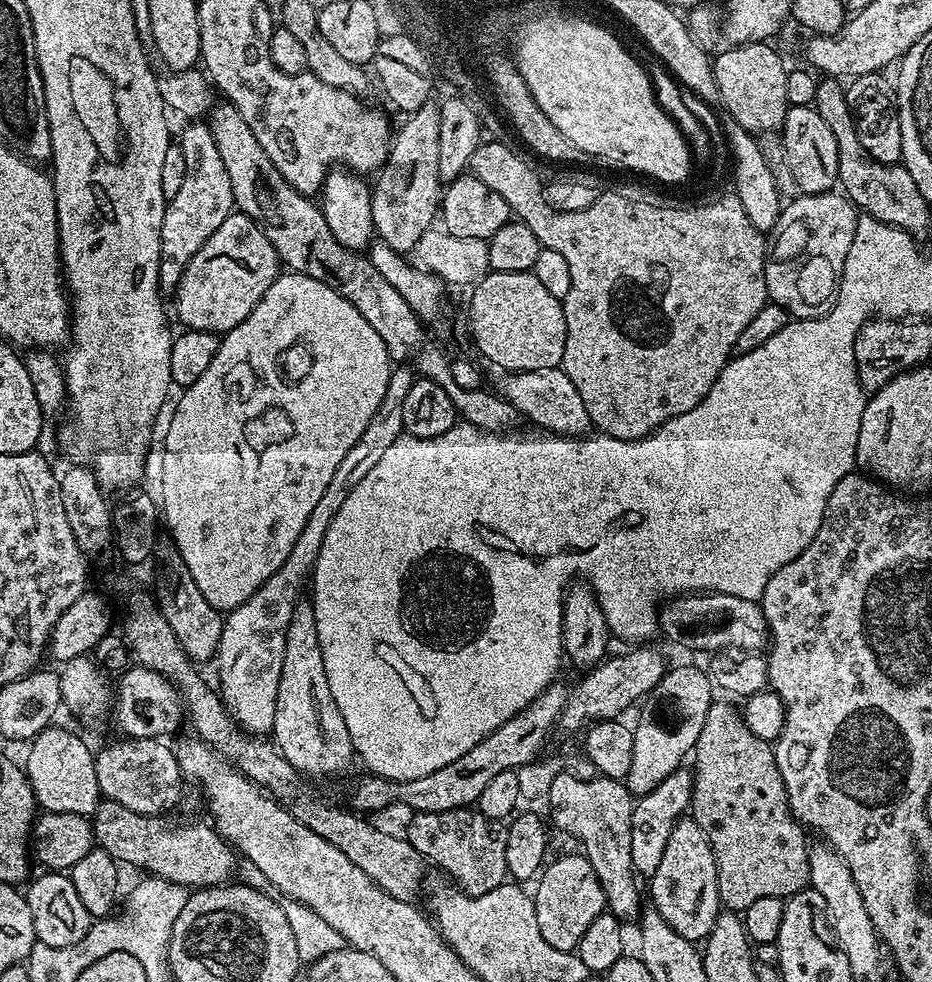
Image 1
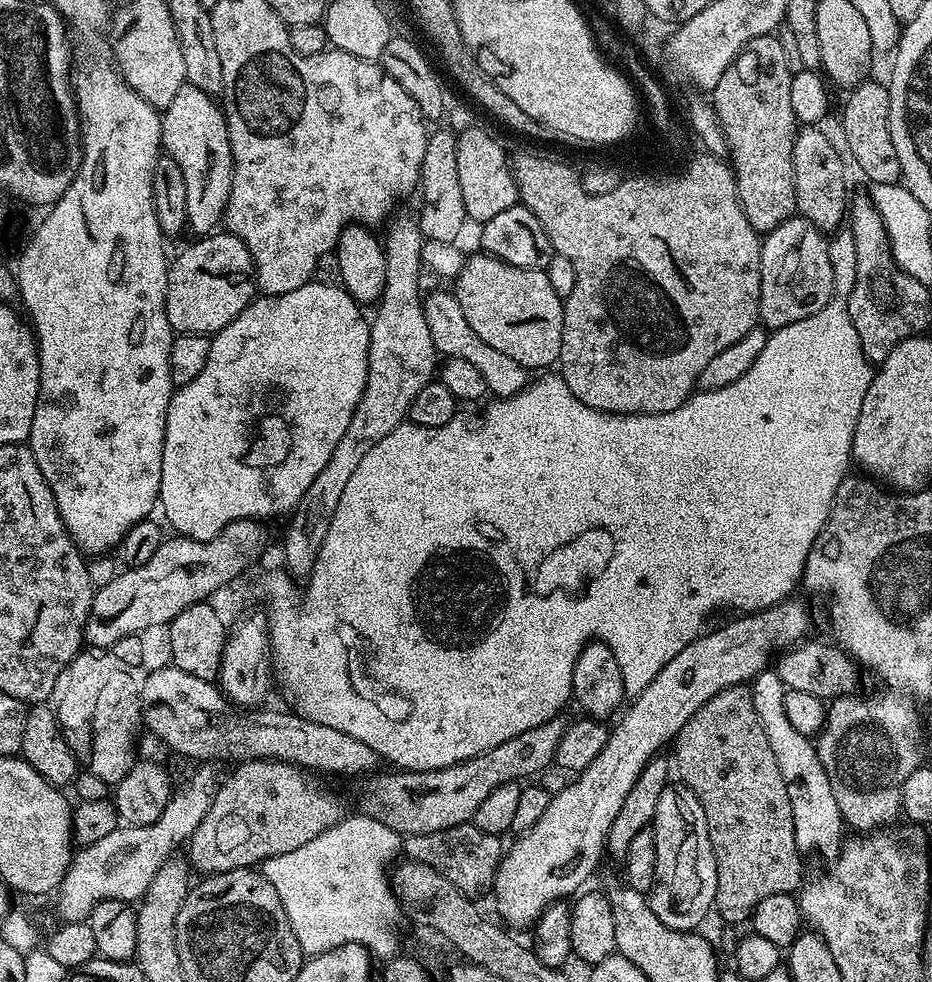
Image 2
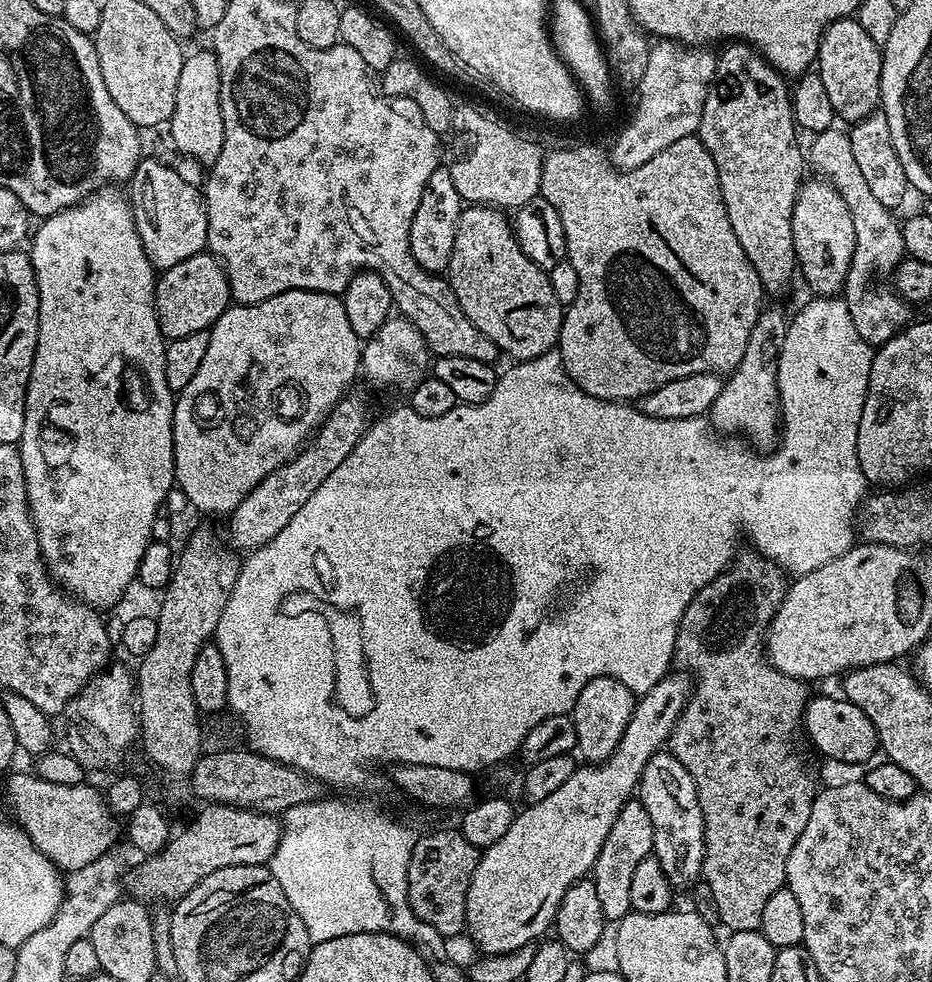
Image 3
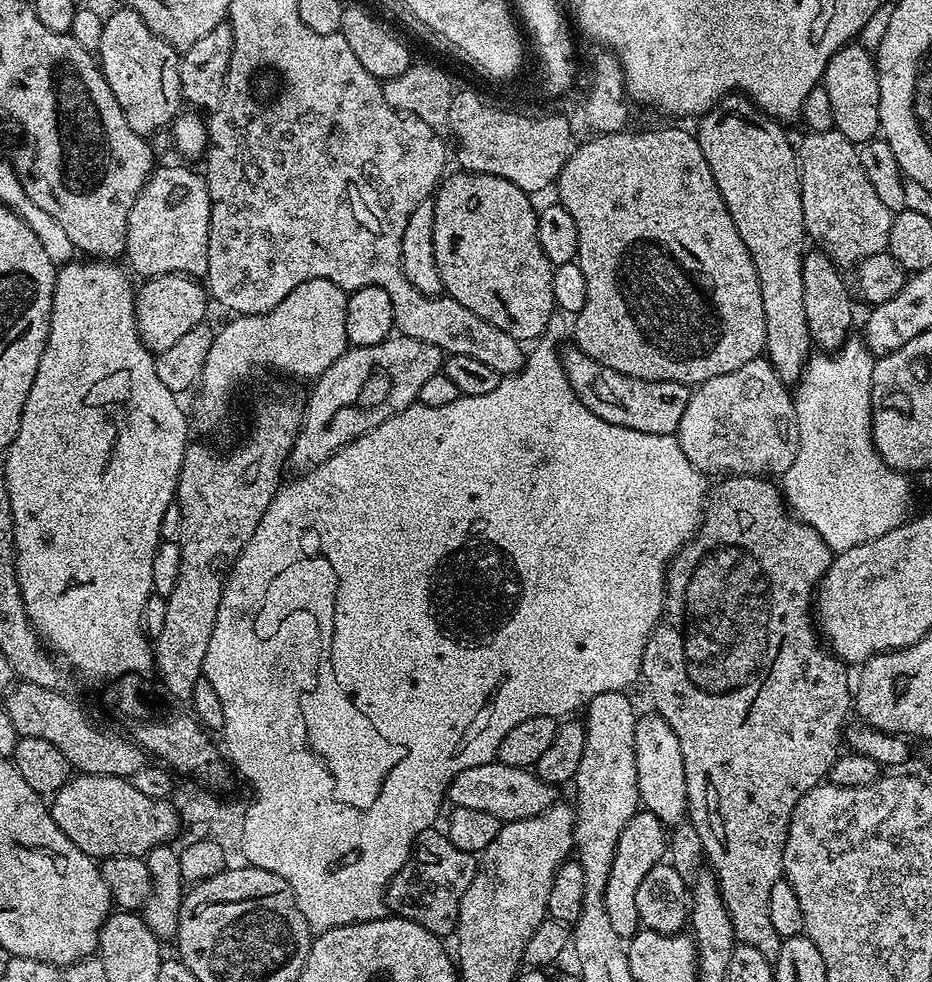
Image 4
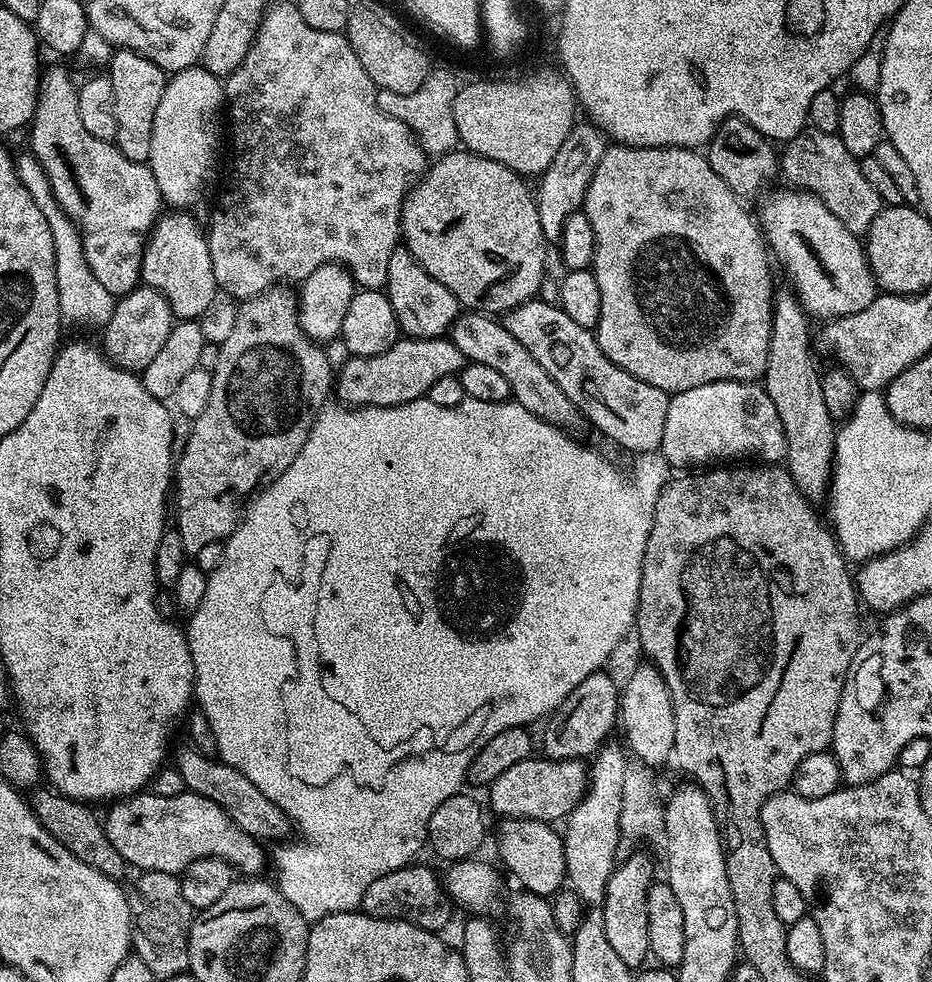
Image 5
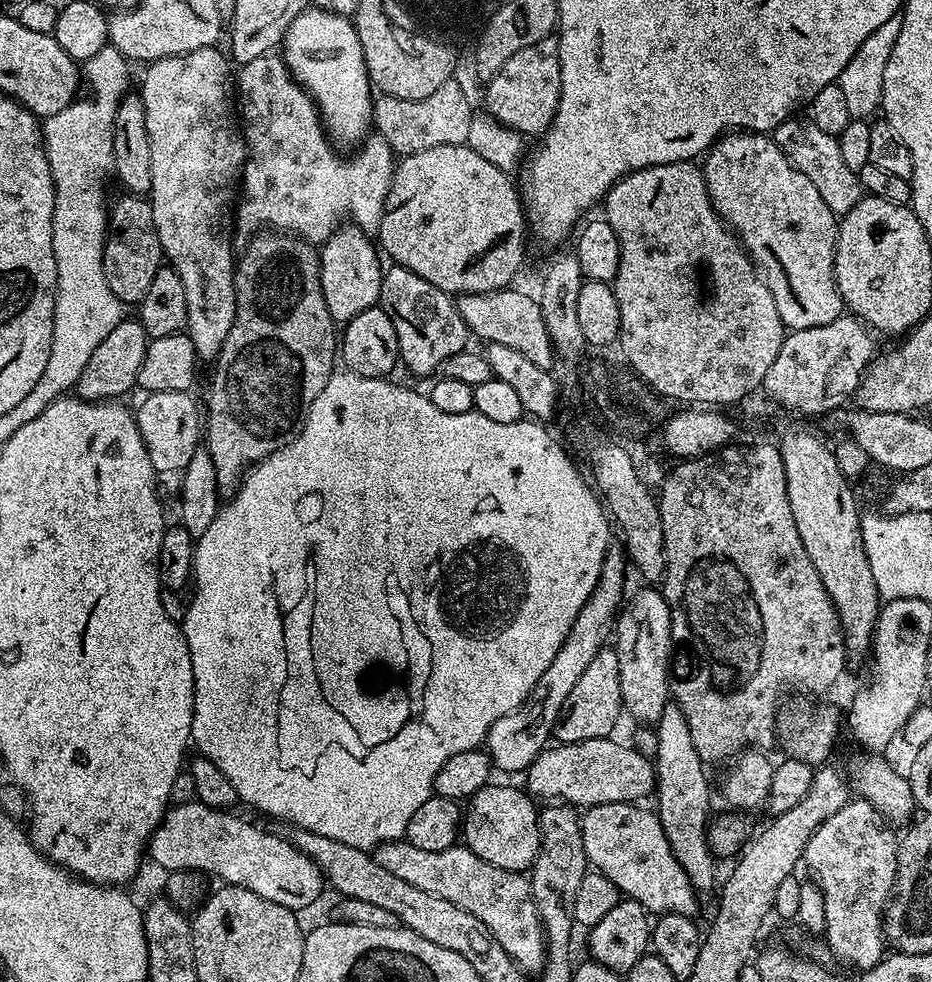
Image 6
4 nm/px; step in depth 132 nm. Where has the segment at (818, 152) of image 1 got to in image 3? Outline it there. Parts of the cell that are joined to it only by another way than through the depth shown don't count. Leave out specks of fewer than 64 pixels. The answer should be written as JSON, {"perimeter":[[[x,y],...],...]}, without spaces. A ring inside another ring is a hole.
{"perimeter":[[[810,178],[801,183],[798,198],[794,204],[794,214],[791,216],[791,229],[798,272],[813,291],[812,294],[816,296],[839,295],[843,291],[845,278],[848,277],[857,235],[854,234],[854,220],[850,215],[849,207],[831,183],[823,178]]]}

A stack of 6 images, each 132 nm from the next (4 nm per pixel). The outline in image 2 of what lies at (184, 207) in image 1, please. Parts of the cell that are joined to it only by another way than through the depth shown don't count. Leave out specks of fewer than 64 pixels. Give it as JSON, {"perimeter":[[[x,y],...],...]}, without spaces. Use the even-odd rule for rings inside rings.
{"perimeter":[[[185,82],[178,90],[178,94],[174,94],[170,106],[162,110],[160,143],[166,155],[174,158],[174,162],[178,162],[178,170],[182,170],[182,179],[186,182],[187,227],[193,228],[196,234],[211,234],[217,231],[224,219],[224,208],[228,205],[232,185],[232,147],[223,107],[213,96],[198,90],[198,86]]]}

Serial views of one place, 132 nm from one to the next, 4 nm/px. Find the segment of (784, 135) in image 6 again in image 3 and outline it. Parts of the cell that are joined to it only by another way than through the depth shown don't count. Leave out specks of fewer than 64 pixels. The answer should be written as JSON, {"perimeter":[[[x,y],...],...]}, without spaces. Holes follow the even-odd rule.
{"perimeter":[[[833,126],[827,128],[825,132],[817,132],[811,137],[811,140],[812,145],[809,148],[807,145],[806,148],[811,171],[813,168],[816,171],[813,173],[817,177],[827,180],[836,188],[838,194],[846,202],[846,206],[849,207],[850,215],[854,220],[854,234],[857,235],[857,240],[854,242],[853,260],[850,262],[848,277],[845,278],[842,291],[842,298],[846,302],[848,313],[854,322],[854,330],[858,330],[858,338],[865,340],[869,346],[879,346],[888,340],[896,340],[899,337],[899,332],[903,333],[910,324],[910,319],[908,320],[909,305],[898,295],[895,287],[889,283],[893,279],[896,267],[906,256],[904,239],[900,237],[901,225],[898,220],[896,224],[895,218],[892,217],[895,215],[886,206],[882,206],[882,202],[878,202],[878,198],[874,198],[869,184],[866,183],[866,177],[858,167],[858,161],[854,159],[850,138],[843,127],[840,129],[840,126]]]}

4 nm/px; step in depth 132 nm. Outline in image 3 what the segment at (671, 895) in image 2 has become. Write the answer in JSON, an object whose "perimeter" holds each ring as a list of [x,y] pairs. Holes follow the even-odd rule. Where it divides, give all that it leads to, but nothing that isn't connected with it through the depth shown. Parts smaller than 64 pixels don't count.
{"perimeter":[[[661,750],[646,762],[638,799],[642,806],[646,806],[646,814],[650,814],[650,822],[654,826],[652,851],[673,889],[680,890],[695,880],[699,881],[704,866],[702,806],[698,802],[694,778],[690,778],[686,766],[682,766],[682,762],[678,762],[671,751]]]}

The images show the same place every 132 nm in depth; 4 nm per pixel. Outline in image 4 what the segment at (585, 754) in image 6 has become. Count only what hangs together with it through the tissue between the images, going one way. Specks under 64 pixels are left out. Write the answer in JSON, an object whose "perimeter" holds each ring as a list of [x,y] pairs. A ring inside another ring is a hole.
{"perimeter":[[[499,762],[470,766],[470,770],[462,770],[450,782],[446,800],[452,808],[466,810],[482,810],[482,814],[494,814],[501,822],[534,818],[542,814],[549,806],[557,803],[557,789],[553,785],[542,782],[535,771],[526,768],[511,768]]]}

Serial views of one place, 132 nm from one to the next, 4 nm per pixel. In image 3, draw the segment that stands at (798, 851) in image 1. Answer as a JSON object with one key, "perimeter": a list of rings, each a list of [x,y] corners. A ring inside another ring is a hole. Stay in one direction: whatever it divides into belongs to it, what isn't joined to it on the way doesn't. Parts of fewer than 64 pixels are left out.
{"perimeter":[[[741,551],[733,559],[732,563],[720,572],[716,578],[710,581],[686,606],[686,610],[680,619],[678,634],[676,635],[676,653],[674,660],[685,673],[694,675],[694,687],[691,696],[688,697],[688,705],[682,710],[678,722],[672,728],[670,737],[670,751],[682,766],[694,778],[694,786],[698,794],[698,802],[702,806],[702,818],[704,819],[704,866],[702,869],[703,883],[708,883],[708,892],[712,895],[712,904],[716,907],[716,916],[728,927],[729,933],[734,932],[755,932],[762,922],[762,909],[770,894],[774,890],[785,887],[786,884],[786,862],[790,858],[790,850],[794,850],[794,842],[806,830],[806,822],[810,822],[810,810],[814,799],[814,787],[812,788],[812,776],[800,765],[798,757],[792,753],[791,732],[797,731],[798,722],[803,721],[804,706],[810,699],[809,685],[802,680],[795,680],[786,674],[782,674],[768,663],[766,655],[766,636],[768,626],[772,622],[772,616],[778,610],[786,591],[786,576],[774,561],[768,560],[755,551]]]}

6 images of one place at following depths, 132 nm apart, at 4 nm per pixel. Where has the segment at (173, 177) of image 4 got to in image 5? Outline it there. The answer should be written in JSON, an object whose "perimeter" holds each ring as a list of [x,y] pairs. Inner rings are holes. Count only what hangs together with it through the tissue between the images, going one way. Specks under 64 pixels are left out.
{"perimeter":[[[188,210],[165,211],[148,235],[140,267],[141,281],[164,295],[177,321],[203,317],[203,312],[218,297],[214,278],[216,264],[210,262],[208,238],[202,224],[200,228],[192,215]]]}

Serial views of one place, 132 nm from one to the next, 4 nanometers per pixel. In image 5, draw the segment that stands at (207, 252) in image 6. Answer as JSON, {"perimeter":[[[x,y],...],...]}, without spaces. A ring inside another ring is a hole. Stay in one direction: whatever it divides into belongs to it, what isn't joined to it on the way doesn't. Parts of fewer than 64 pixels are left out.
{"perimeter":[[[197,66],[195,68],[187,68],[181,72],[175,73],[169,79],[167,86],[164,88],[162,94],[162,102],[158,102],[156,107],[156,113],[154,114],[154,134],[152,135],[152,141],[150,142],[150,154],[146,161],[149,168],[152,169],[154,178],[158,182],[158,190],[165,205],[171,206],[176,210],[192,210],[195,209],[195,204],[199,202],[204,196],[204,187],[208,184],[208,179],[216,172],[216,159],[220,156],[220,120],[222,124],[222,113],[225,111],[226,101],[224,98],[224,84],[221,77],[210,74],[210,70],[206,70],[203,66]]]}

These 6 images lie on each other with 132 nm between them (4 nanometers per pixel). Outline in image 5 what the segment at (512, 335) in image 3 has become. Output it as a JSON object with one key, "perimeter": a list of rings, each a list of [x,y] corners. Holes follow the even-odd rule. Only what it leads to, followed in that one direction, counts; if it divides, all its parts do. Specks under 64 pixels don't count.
{"perimeter":[[[467,150],[445,152],[433,160],[436,161],[433,164],[431,161],[430,167],[409,188],[408,195],[404,198],[404,205],[400,211],[400,234],[403,247],[407,248],[410,254],[414,254],[414,258],[422,266],[422,270],[430,274],[430,278],[438,278],[438,282],[442,282],[442,286],[446,286],[446,290],[450,290],[450,294],[456,296],[461,309],[485,314],[503,314],[509,312],[511,308],[525,304],[527,300],[537,299],[539,292],[536,291],[544,284],[544,267],[548,264],[550,241],[542,234],[542,222],[538,222],[538,206],[530,188],[524,185],[527,184],[525,177],[490,158],[482,158]]]}

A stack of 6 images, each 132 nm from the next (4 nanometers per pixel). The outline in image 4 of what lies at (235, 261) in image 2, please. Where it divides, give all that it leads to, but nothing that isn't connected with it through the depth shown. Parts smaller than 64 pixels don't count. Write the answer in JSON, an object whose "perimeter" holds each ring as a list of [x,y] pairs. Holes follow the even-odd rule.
{"perimeter":[[[154,276],[135,289],[136,329],[153,354],[166,350],[194,326],[205,323],[210,297],[205,285],[191,276]]]}

